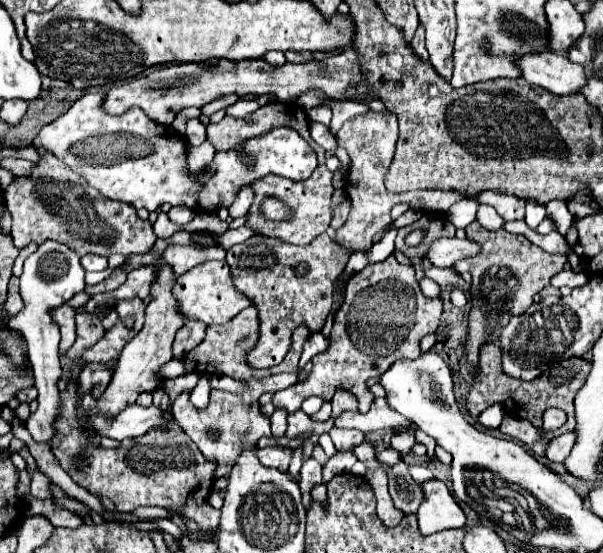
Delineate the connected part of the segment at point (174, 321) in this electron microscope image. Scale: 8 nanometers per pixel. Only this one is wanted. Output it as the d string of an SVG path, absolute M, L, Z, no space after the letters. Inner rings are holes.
M175 233L171 239L157 239L155 247L145 253L145 255L131 255L129 257L129 263L123 265L125 271L131 271L135 267L141 267L141 265L159 265L161 271L159 271L159 277L157 281L153 283L151 287L151 297L153 301L147 305L147 311L145 311L145 325L143 329L139 331L137 337L133 337L127 347L123 349L121 357L119 357L119 363L115 367L115 373L113 373L113 379L111 383L107 385L107 389L103 391L103 395L99 397L99 415L111 419L111 415L117 415L119 411L123 411L123 407L135 403L135 399L139 397L139 393L143 391L157 391L163 387L163 379L157 377L159 369L169 363L173 359L171 355L171 343L175 339L175 333L183 327L183 315L179 315L177 311L177 303L175 303L175 297L171 293L171 287L175 285L175 279L177 275L173 273L173 269L161 261L161 253L163 249L169 245L169 243L179 243L179 245L191 245L191 233Z

